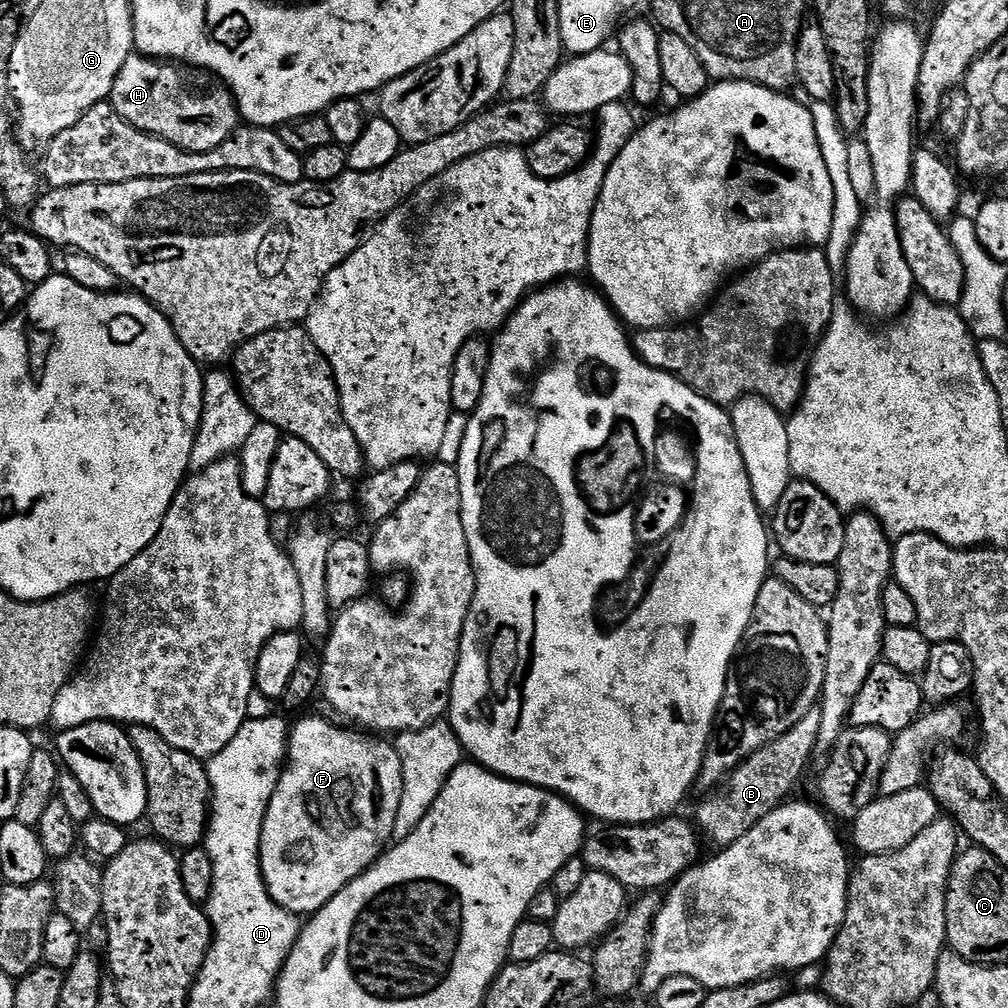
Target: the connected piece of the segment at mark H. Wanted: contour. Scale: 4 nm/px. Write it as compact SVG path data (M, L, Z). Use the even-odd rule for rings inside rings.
M143 54L130 55L126 62L122 62L122 70L118 70L118 78L114 78L110 102L114 110L118 110L118 114L122 114L122 118L138 130L149 132L151 136L162 138L187 152L205 152L214 150L214 146L222 146L222 142L230 138L242 120L232 91L212 73L183 62L169 62Z

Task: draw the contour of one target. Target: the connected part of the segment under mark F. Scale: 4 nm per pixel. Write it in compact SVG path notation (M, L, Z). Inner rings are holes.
M308 716L291 725L286 757L288 769L280 777L283 791L274 800L276 841L272 844L272 856L276 861L266 872L268 893L272 895L273 902L281 904L287 912L319 912L332 896L337 896L351 880L362 875L385 855L393 839L398 806L404 796L400 756L389 741L388 744L384 741L387 739L356 732L335 728L320 716Z

